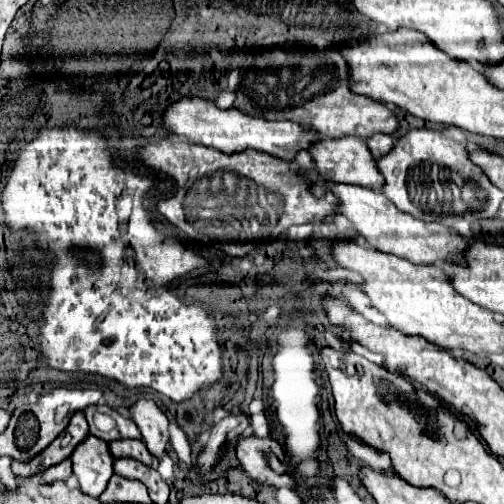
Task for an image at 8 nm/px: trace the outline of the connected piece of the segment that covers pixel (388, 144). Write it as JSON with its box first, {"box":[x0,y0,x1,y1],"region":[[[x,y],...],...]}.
{"box":[366,134,394,160],"region":[[[376,134],[372,138],[366,140],[372,156],[378,160],[380,156],[386,156],[390,150],[392,150],[392,144],[394,144],[394,138],[388,136],[388,134]]]}

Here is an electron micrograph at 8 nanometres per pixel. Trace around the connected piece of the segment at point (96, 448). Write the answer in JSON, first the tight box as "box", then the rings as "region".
{"box":[72,436,114,496],"region":[[[88,436],[72,454],[72,472],[84,494],[100,496],[114,474],[108,444],[96,436]]]}

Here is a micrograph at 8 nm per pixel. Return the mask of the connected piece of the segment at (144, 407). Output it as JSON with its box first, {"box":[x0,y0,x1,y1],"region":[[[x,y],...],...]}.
{"box":[132,400,170,458],"region":[[[138,400],[132,408],[132,418],[142,432],[142,440],[154,458],[162,458],[162,454],[170,446],[168,418],[160,412],[160,408],[152,400]]]}

